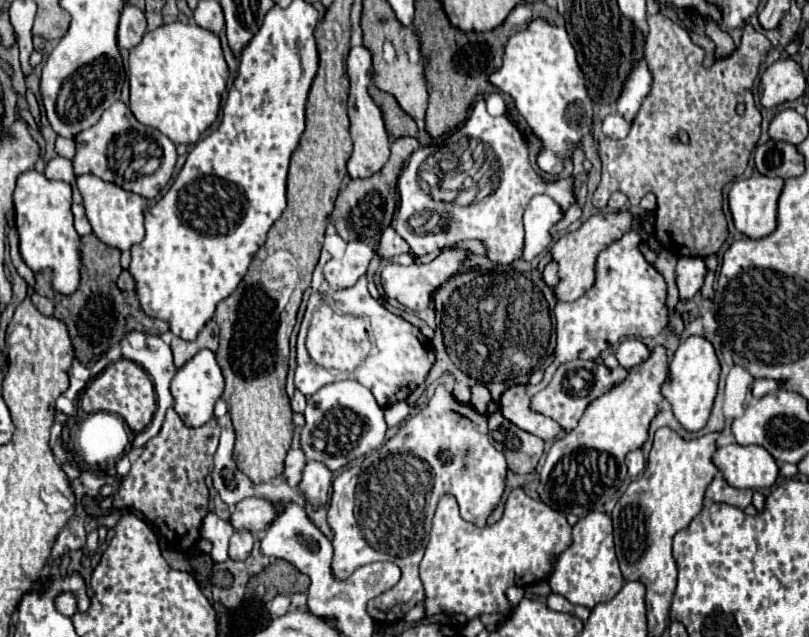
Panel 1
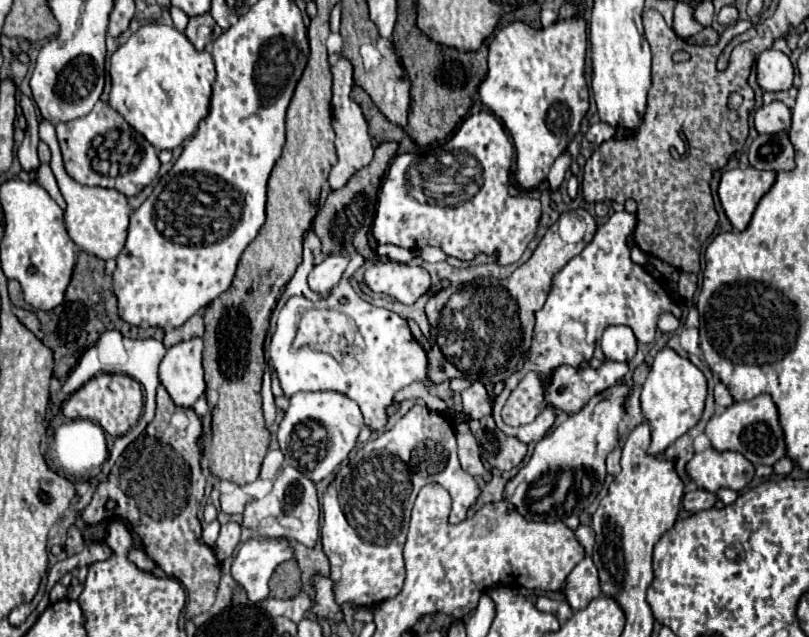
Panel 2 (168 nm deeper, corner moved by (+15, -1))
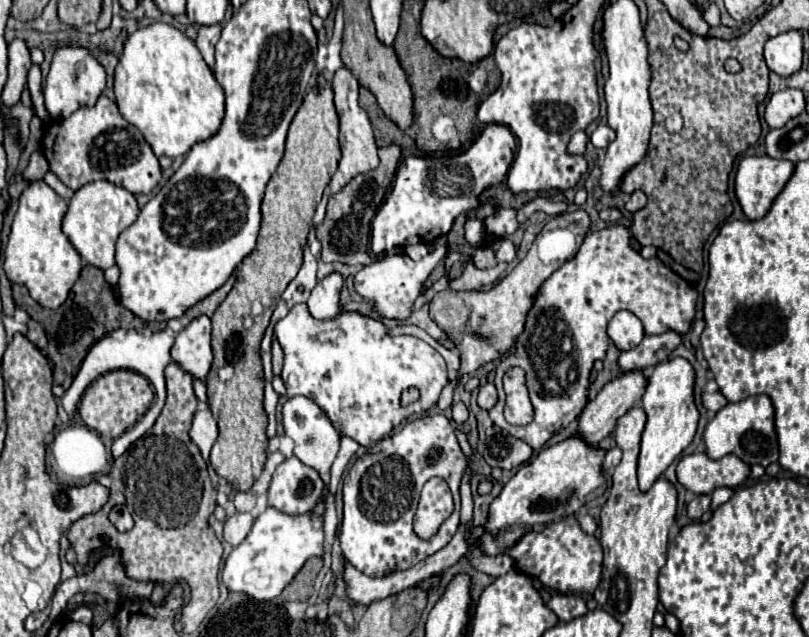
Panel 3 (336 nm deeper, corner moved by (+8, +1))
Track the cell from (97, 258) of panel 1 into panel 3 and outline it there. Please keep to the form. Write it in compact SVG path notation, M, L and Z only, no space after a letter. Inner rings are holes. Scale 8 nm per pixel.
M85 265L85 267L83 267L81 277L79 277L77 283L73 285L73 289L71 289L67 301L65 301L59 309L55 309L55 311L43 309L41 305L37 305L37 303L29 297L27 289L25 289L23 285L13 285L13 299L15 299L15 303L17 303L19 307L23 307L33 319L37 319L37 321L45 327L47 339L49 339L49 353L47 353L47 355L49 355L49 361L51 361L51 365L53 365L53 377L55 377L55 383L61 385L61 387L65 387L65 389L67 389L67 387L71 385L71 381L75 379L75 375L77 375L77 371L79 371L79 365L81 365L81 361L85 359L89 347L91 347L95 341L99 341L101 337L105 337L105 335L113 329L111 323L115 323L115 311L119 313L119 327L123 327L123 329L141 329L141 327L143 327L143 323L141 323L129 309L125 309L125 307L121 305L121 301L119 301L117 295L115 295L115 285L111 285L111 283L105 281L103 269L93 267L93 265ZM91 287L99 293L97 311L95 311L95 303L89 303L89 301L87 301L87 291L89 291ZM101 289L109 289L109 301L107 301L107 297L105 297L105 293L103 293ZM101 293L103 293L103 295L101 295ZM113 301L115 301L115 303L119 301L119 303L115 305ZM115 307L117 307L117 309L115 309ZM95 335L97 335L97 337L95 337Z

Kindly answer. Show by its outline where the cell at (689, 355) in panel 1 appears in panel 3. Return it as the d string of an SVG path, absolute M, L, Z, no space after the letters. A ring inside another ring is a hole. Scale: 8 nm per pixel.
M671 357L653 367L647 379L645 395L641 399L643 411L647 413L647 425L641 439L639 453L639 489L647 491L653 481L665 473L673 459L693 441L699 421L699 409L695 405L695 369L683 357Z

